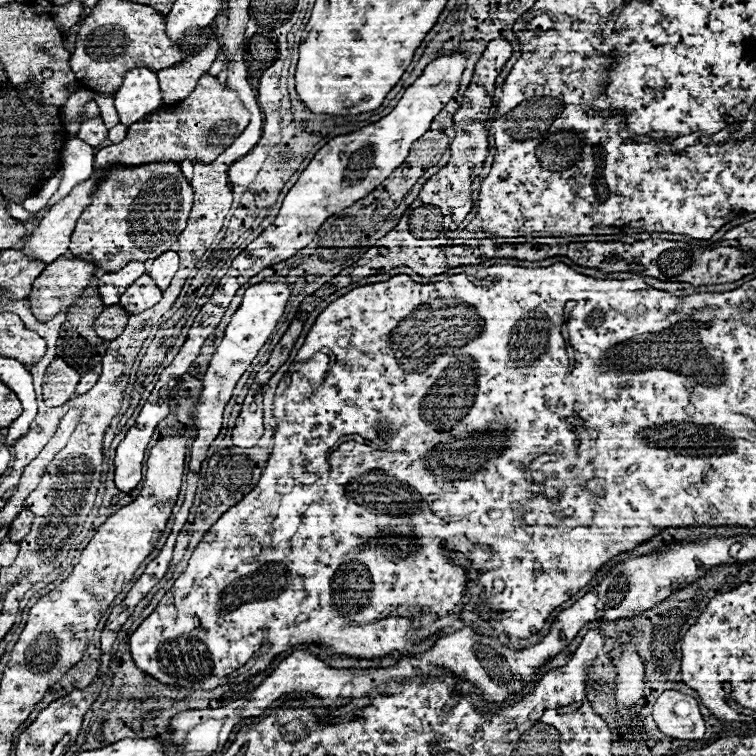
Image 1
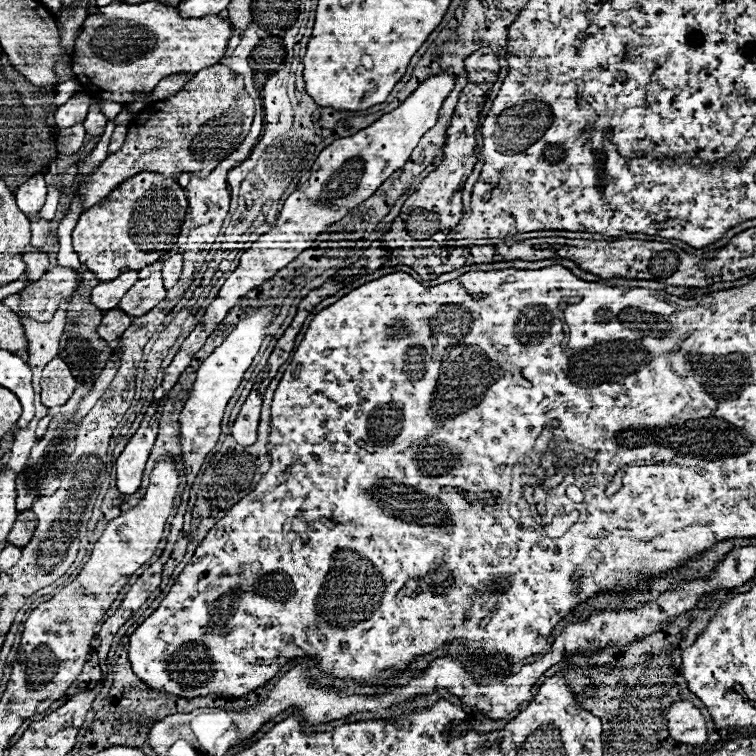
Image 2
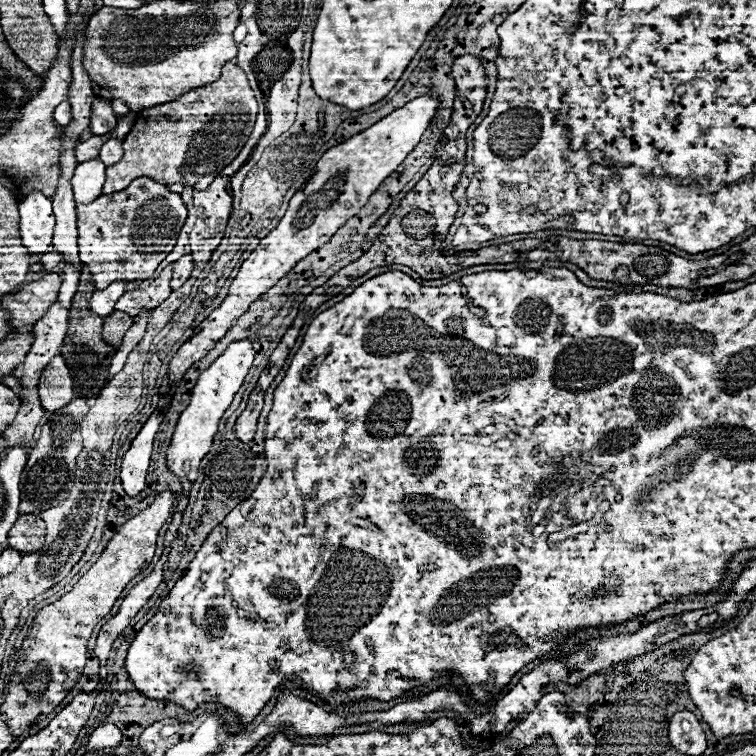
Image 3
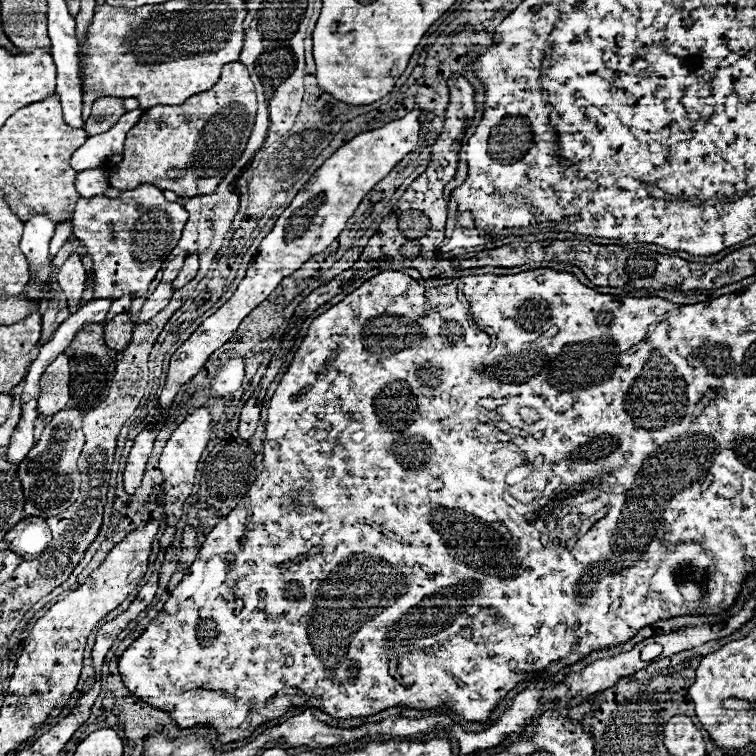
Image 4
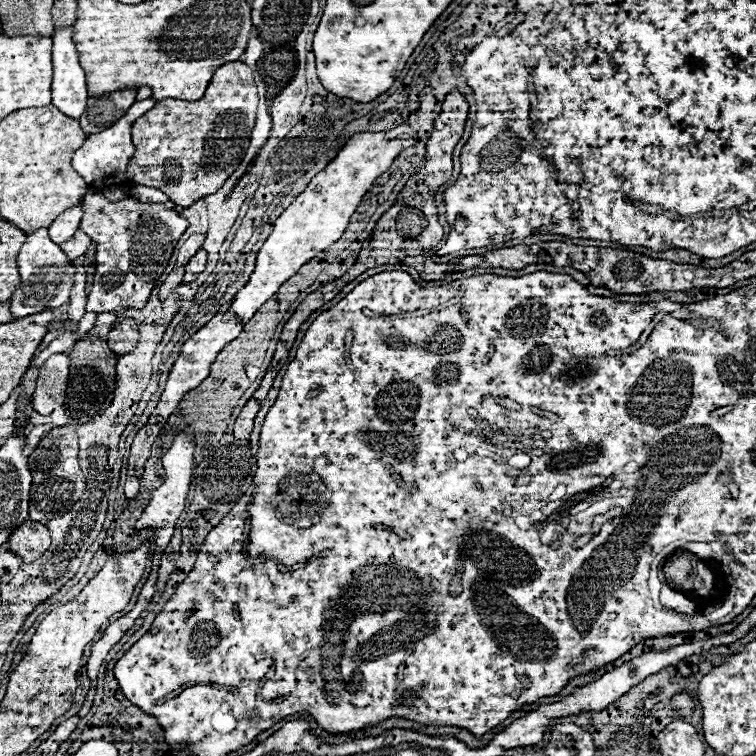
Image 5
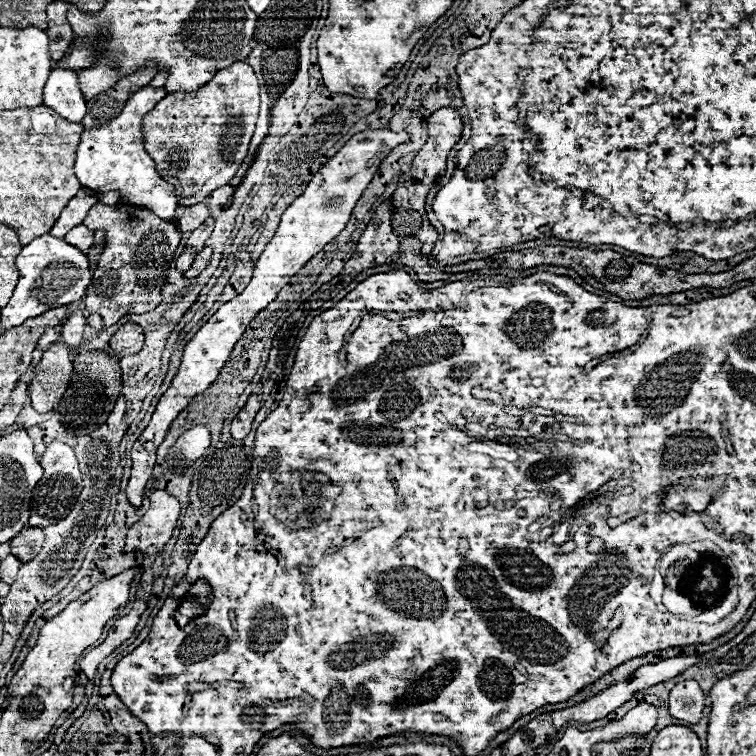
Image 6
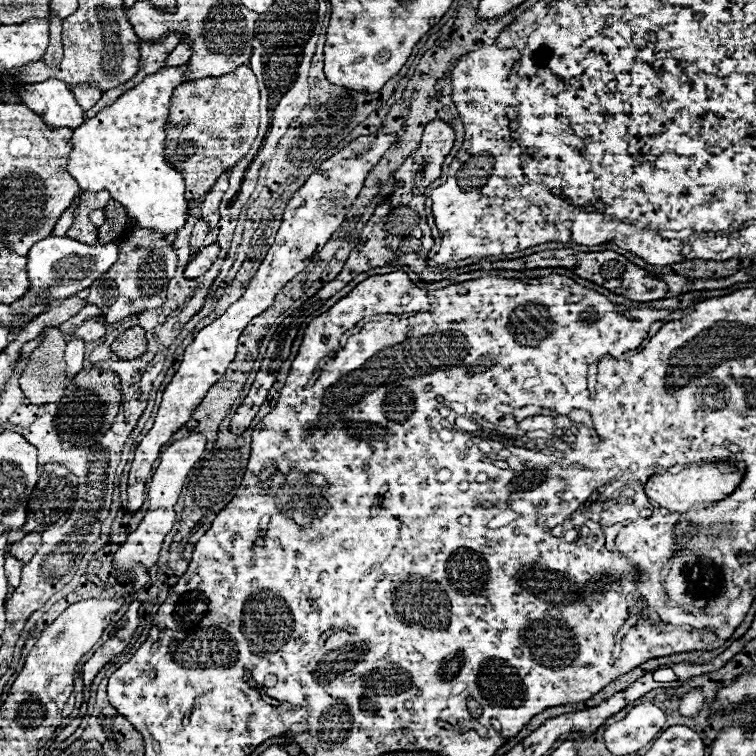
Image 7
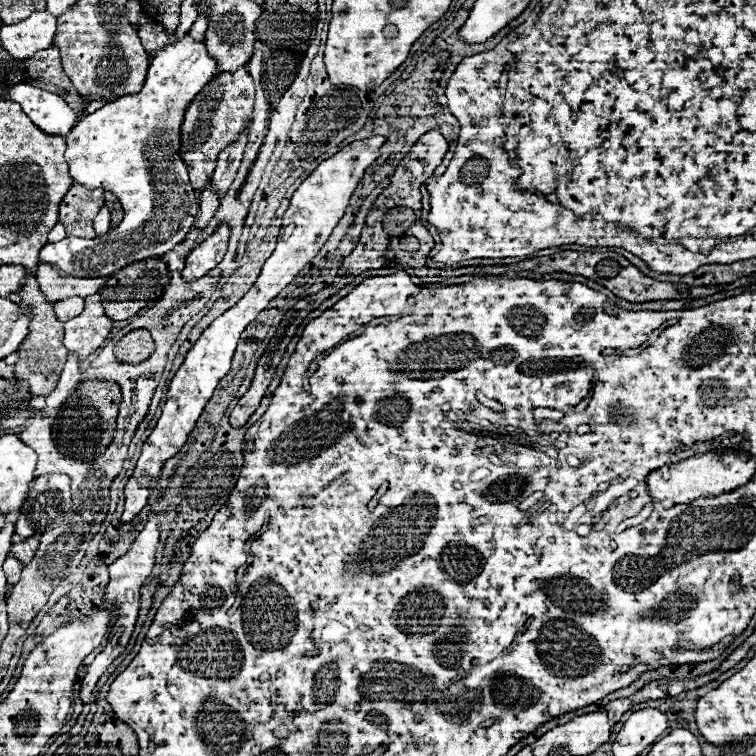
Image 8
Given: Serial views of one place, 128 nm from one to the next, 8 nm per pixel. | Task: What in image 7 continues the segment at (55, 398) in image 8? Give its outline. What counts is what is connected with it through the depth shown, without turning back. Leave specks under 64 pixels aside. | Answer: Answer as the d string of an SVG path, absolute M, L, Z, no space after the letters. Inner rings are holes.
M72 338L66 344L64 362L66 362L66 376L68 378L74 378L82 370L82 364L84 364L84 342L80 338Z

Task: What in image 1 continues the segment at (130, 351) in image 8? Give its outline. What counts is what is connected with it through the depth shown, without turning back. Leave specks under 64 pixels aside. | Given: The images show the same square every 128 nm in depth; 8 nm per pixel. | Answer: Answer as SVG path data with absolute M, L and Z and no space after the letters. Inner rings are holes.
M106 306L102 314L94 322L94 330L100 338L104 340L114 340L118 338L128 324L128 314L124 312L122 306Z

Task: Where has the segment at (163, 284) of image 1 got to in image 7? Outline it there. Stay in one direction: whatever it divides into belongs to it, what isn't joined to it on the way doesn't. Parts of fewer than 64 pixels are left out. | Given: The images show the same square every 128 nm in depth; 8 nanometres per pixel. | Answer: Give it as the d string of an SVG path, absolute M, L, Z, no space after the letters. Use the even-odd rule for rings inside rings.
M210 244L210 246L202 248L202 250L190 260L190 264L186 266L184 278L198 278L200 274L204 274L204 272L212 266L212 262L216 260L218 250L220 250L218 244Z

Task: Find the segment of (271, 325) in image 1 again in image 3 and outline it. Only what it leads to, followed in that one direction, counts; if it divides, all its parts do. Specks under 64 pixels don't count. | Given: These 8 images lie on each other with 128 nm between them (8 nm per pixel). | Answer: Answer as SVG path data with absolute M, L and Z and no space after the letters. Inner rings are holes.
M244 338L244 340L236 340L232 342L222 356L218 356L206 370L200 372L198 380L196 380L196 386L192 388L192 394L190 394L190 404L188 408L180 414L180 420L178 420L178 426L174 430L174 436L172 436L172 444L168 448L168 468L172 470L172 474L176 474L182 482L182 488L190 488L196 474L198 474L198 468L200 468L200 462L202 458L208 454L212 442L214 442L214 436L218 432L218 422L224 414L224 410L232 404L232 398L234 394L240 390L252 362L254 362L254 346L252 346L252 338Z

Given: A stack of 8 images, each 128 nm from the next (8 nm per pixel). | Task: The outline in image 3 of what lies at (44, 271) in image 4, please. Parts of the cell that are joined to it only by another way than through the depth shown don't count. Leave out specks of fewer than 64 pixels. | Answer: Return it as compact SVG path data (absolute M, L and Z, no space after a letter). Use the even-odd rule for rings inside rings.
M42 192L28 194L18 200L20 208L20 230L22 244L30 254L44 254L52 246L52 230L54 230L54 212L52 200Z

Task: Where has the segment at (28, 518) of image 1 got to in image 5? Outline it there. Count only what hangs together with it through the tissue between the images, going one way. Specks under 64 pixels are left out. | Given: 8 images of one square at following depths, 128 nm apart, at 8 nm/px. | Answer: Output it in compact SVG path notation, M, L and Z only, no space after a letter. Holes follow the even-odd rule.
M26 520L18 530L14 530L14 534L8 538L10 544L10 552L14 552L16 556L20 556L26 564L34 562L36 558L42 556L42 552L48 546L48 540L44 540L48 534L48 528L40 522L32 522Z

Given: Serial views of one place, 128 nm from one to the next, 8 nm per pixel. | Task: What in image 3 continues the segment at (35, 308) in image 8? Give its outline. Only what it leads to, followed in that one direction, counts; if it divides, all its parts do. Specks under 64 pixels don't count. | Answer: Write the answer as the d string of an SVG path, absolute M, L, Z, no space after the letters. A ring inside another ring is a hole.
M58 354L52 358L52 362L44 368L38 384L40 392L40 404L48 412L56 412L62 406L66 406L74 398L72 390L72 378L68 374L64 358Z

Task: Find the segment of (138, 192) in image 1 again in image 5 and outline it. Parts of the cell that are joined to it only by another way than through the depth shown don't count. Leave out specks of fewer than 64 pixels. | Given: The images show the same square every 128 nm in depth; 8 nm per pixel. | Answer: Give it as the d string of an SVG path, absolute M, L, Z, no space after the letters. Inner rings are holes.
M92 190L82 198L82 208L84 208L84 216L80 222L80 230L84 230L84 234L88 234L96 242L94 288L88 296L86 310L100 314L100 312L112 312L112 310L118 312L122 308L142 308L148 302L152 288L158 284L158 278L162 276L164 268L168 266L180 236L188 228L188 220L180 216L174 208L166 208L166 204L162 202L156 202L156 204L140 202L134 196L118 200L118 202L110 202L100 192L92 192Z

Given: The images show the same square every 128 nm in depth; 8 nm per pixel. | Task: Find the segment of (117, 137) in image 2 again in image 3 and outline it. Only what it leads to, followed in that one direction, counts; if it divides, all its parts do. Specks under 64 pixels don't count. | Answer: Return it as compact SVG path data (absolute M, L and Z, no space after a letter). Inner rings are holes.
M110 138L110 140L100 148L98 158L100 158L106 166L112 166L116 160L120 160L120 158L122 158L122 140L120 140L120 138Z

